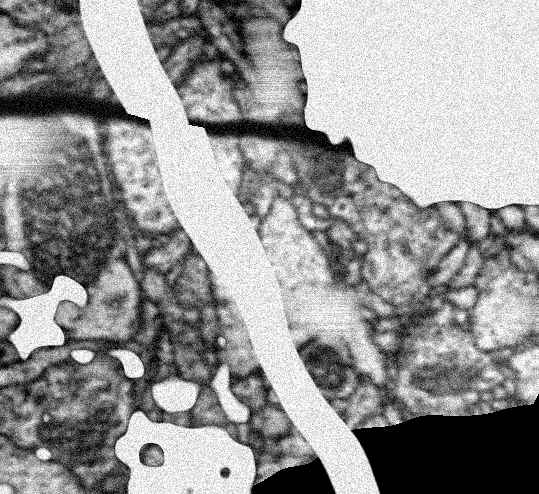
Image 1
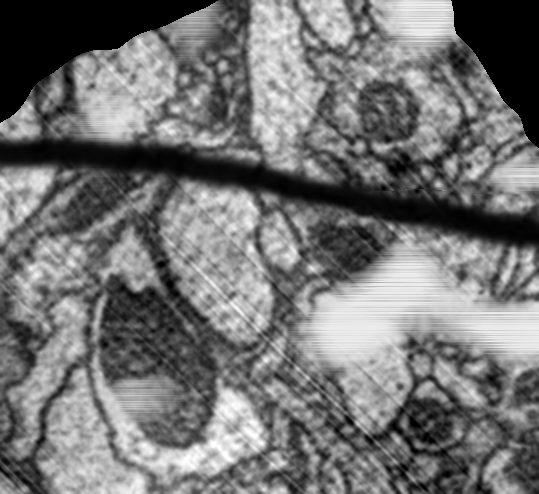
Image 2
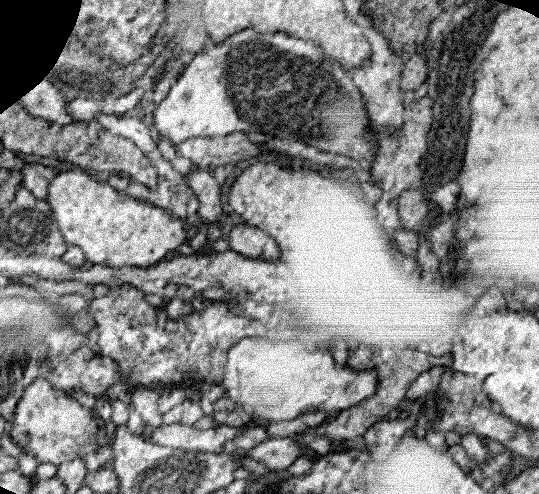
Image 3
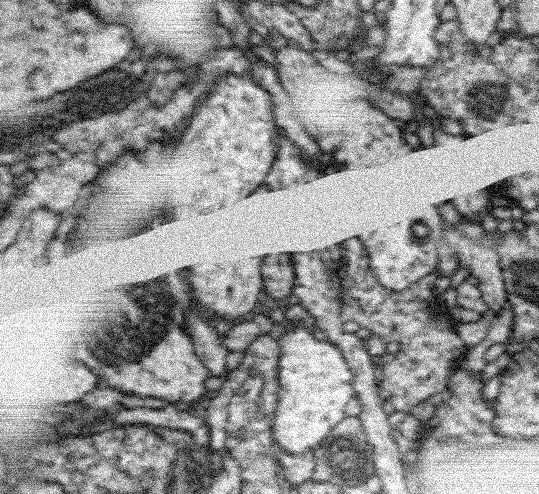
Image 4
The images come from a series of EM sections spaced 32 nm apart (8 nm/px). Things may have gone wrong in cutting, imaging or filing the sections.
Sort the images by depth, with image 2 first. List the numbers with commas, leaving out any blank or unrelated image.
2, 1, 4, 3

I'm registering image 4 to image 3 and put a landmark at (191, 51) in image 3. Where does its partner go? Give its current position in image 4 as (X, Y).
(123, 394)

